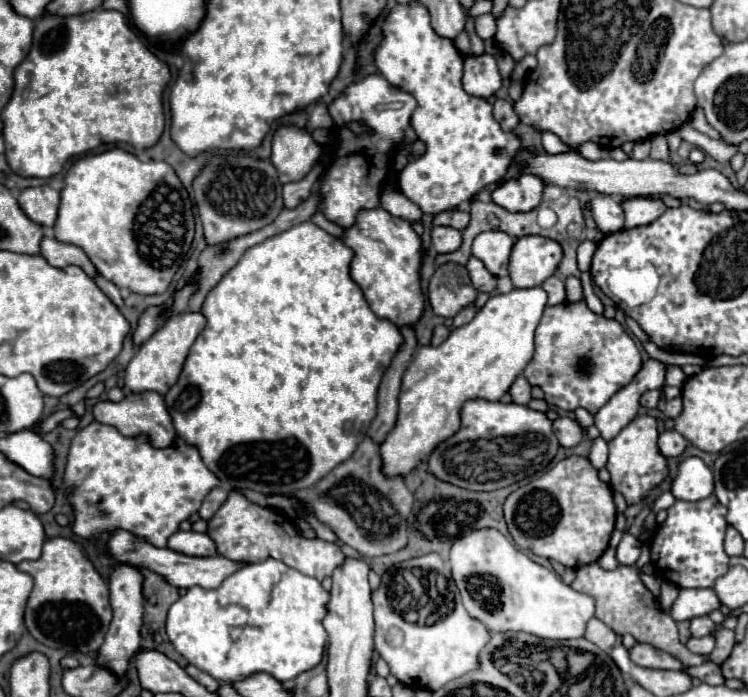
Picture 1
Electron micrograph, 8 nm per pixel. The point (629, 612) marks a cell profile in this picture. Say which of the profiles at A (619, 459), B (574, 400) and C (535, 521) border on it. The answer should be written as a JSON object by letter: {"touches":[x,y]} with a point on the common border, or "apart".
{"A":"apart","B":"apart","C":{"touches":[586,564]}}

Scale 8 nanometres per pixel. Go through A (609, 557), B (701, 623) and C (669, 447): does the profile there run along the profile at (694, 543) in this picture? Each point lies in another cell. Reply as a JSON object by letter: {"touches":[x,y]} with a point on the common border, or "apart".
{"A":"apart","B":"apart","C":"apart"}

